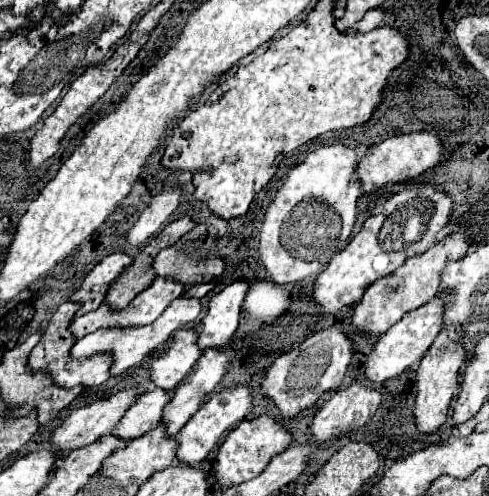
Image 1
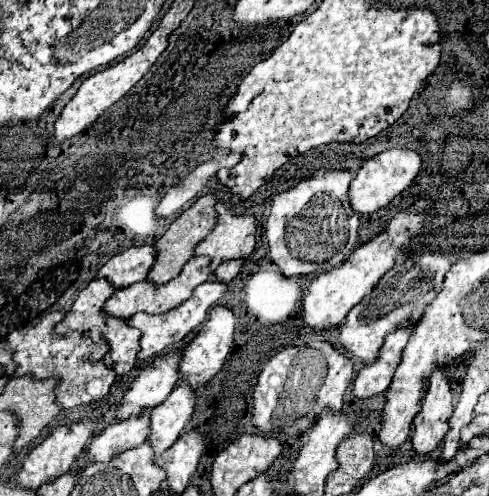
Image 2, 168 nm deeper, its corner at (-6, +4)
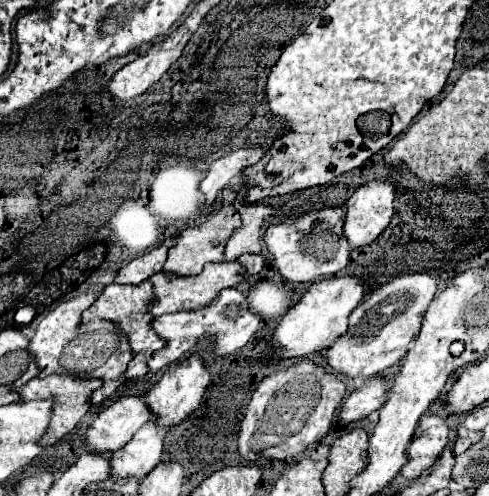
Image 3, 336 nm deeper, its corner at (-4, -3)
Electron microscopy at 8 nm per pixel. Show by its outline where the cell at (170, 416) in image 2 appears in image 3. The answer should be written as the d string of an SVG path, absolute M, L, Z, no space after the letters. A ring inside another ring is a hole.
M156 420L146 422L124 448L108 456L110 476L142 480L160 462L166 432Z

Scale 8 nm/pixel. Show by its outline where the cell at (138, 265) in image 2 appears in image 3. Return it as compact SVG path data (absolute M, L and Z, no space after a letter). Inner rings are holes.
M176 236L164 240L158 248L154 248L152 252L128 262L116 276L114 282L118 284L140 284L144 280L148 280L152 274L160 272L164 262L166 262L166 252L176 244Z

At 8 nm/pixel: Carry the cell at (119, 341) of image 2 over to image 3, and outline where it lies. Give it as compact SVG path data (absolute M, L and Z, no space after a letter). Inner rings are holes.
M150 280L136 284L136 286L122 286L122 284L110 284L104 288L104 292L100 294L100 298L82 314L82 322L90 322L92 318L108 318L110 322L118 324L128 340L130 346L134 350L134 358L128 364L126 370L126 378L140 378L144 374L148 374L148 360L152 358L154 352L162 350L166 346L166 340L162 340L152 328L150 328L150 320L154 320L154 316L150 314L150 306L154 302L154 292L152 292L152 284Z

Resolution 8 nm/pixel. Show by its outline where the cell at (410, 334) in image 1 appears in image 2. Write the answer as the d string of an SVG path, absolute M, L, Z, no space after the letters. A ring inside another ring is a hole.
M404 325L392 333L388 333L388 337L384 339L384 345L378 353L378 359L372 365L366 365L354 381L354 395L358 399L366 399L372 397L376 393L384 393L390 387L392 375L402 359L402 349L408 341L408 337L412 335L414 325Z

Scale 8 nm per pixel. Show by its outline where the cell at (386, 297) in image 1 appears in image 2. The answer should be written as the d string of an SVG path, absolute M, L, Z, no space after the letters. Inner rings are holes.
M428 251L414 255L398 265L394 265L376 285L376 289L364 297L352 311L348 313L346 321L340 327L340 343L352 355L362 359L364 363L372 363L378 355L378 349L384 343L384 335L394 331L400 325L410 323L410 319L420 319L424 309L434 301L438 291L442 289L442 281L446 271L452 267L450 259L444 253Z

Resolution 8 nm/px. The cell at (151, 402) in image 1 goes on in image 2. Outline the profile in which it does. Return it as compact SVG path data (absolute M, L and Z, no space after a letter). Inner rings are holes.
M140 413L140 417L130 417L130 421L116 421L92 439L86 455L94 461L110 461L116 453L142 445L148 439L148 429L150 413Z

